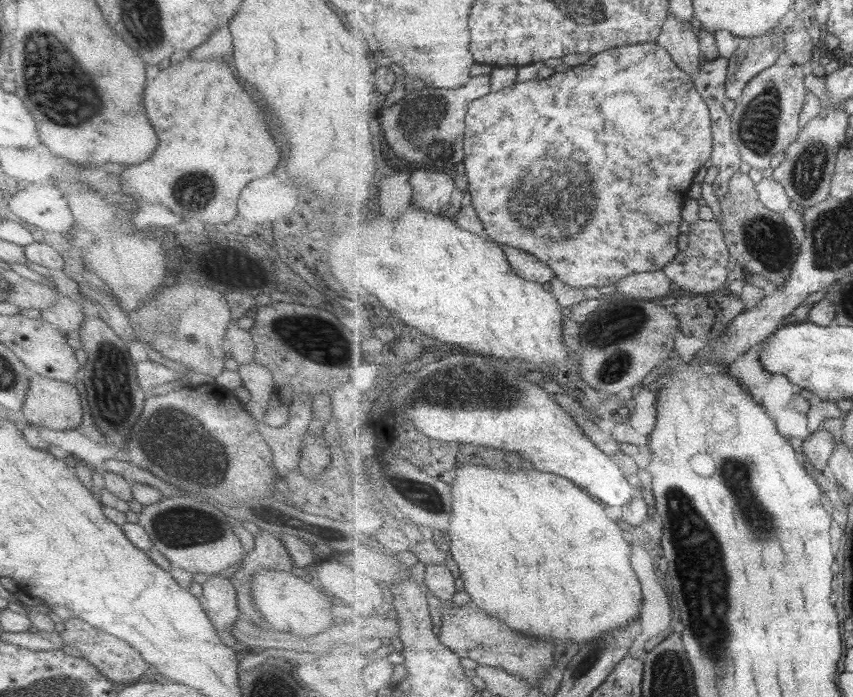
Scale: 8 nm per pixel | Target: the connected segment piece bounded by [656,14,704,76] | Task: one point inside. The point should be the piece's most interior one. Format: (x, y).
(677, 37)

